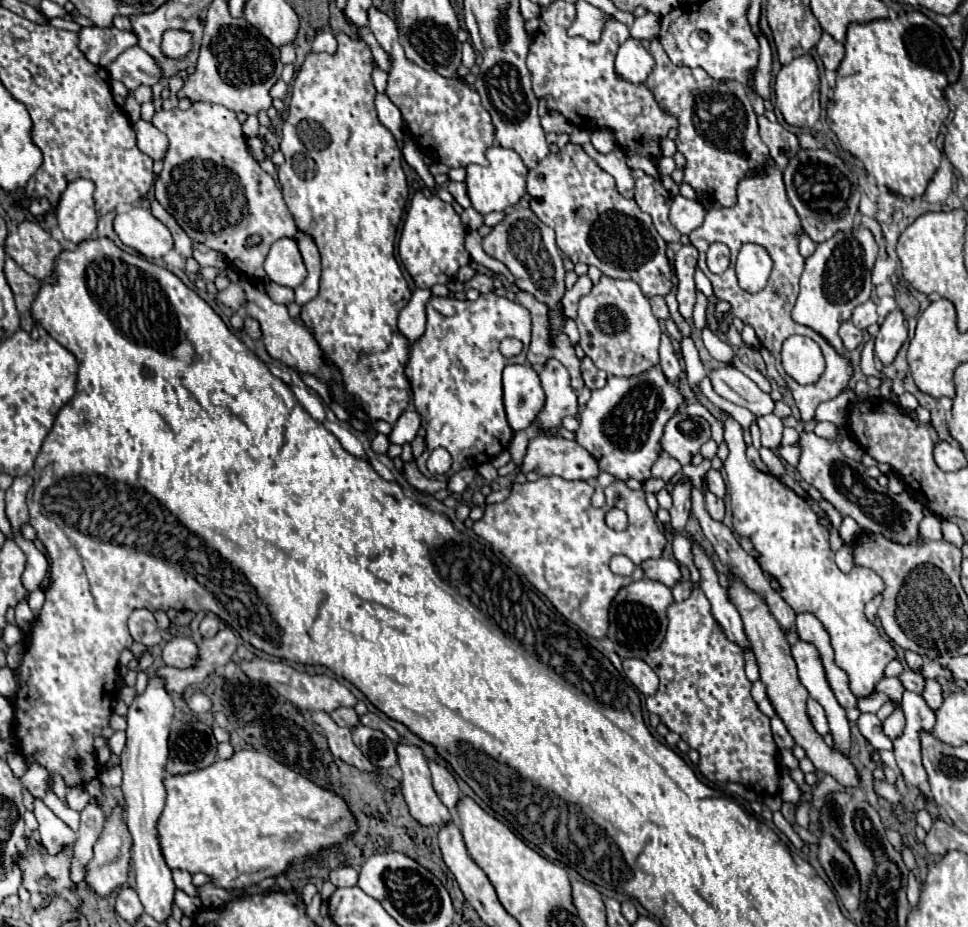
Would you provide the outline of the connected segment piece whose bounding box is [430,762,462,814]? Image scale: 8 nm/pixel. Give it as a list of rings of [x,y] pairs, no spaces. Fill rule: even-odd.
[[[430,762],[430,772],[432,772],[432,782],[434,782],[434,790],[438,794],[438,798],[442,800],[442,804],[452,812],[456,814],[456,806],[460,802],[460,788],[454,780],[454,776],[440,764],[436,762]]]

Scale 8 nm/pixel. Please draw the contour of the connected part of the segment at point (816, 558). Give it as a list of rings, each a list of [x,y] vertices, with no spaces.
[[[728,418],[726,426],[724,426],[724,440],[728,442],[730,454],[724,460],[724,474],[726,474],[726,488],[728,488],[728,494],[730,494],[730,502],[732,502],[732,512],[734,512],[734,532],[740,538],[748,538],[752,542],[754,550],[758,552],[760,568],[778,580],[780,596],[792,606],[792,610],[796,614],[810,612],[822,622],[824,630],[830,636],[834,654],[836,654],[834,660],[848,674],[850,692],[856,698],[866,698],[874,692],[876,684],[884,678],[886,664],[896,658],[894,646],[886,638],[880,636],[880,630],[864,614],[864,606],[878,592],[884,590],[884,582],[870,568],[854,566],[848,574],[844,574],[836,566],[834,552],[828,544],[828,532],[826,532],[824,524],[820,522],[820,516],[810,508],[810,504],[802,496],[798,496],[788,486],[784,486],[780,482],[780,478],[776,478],[772,474],[764,474],[758,468],[754,468],[752,464],[748,464],[746,444],[744,444],[742,434],[744,432],[742,432],[740,424],[734,418]]]

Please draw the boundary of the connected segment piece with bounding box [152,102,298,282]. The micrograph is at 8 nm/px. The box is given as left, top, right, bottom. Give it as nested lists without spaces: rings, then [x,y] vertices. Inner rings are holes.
[[[196,102],[188,110],[158,110],[152,118],[152,124],[168,136],[168,152],[164,158],[164,170],[156,178],[154,194],[156,200],[172,214],[172,218],[182,226],[182,230],[200,244],[206,244],[208,248],[220,252],[226,256],[228,264],[240,272],[242,278],[248,278],[252,282],[268,280],[262,264],[264,258],[278,238],[294,238],[298,228],[292,218],[292,214],[286,208],[286,202],[282,198],[280,188],[272,180],[270,174],[266,174],[256,158],[252,156],[242,126],[236,120],[236,114],[224,106],[210,104],[210,102]],[[252,234],[262,234],[262,246],[246,248],[246,240]]]

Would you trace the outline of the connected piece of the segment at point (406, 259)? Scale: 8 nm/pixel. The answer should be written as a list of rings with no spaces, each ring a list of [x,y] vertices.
[[[422,192],[414,194],[406,212],[398,254],[416,288],[432,288],[434,284],[450,284],[454,280],[456,272],[470,262],[470,254],[464,248],[464,236],[466,228],[452,204],[440,200],[438,196],[424,198]]]

